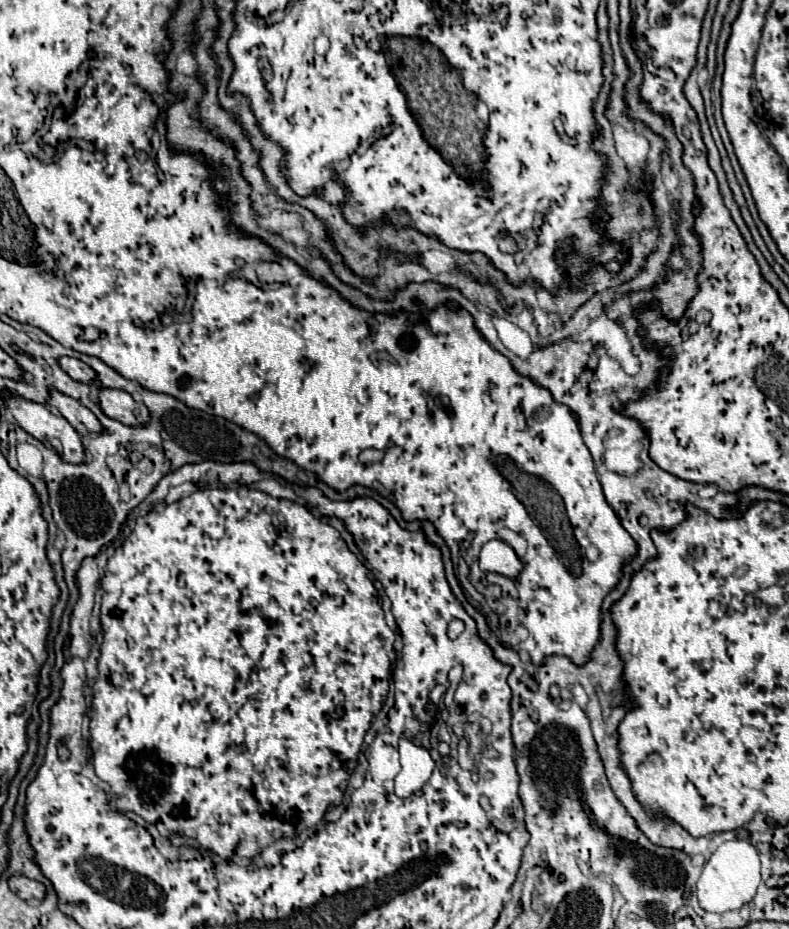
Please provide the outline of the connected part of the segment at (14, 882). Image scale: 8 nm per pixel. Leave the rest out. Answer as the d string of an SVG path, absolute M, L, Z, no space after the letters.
M20 874L10 878L10 888L24 900L44 900L44 896L46 896L46 886L44 884L28 880Z

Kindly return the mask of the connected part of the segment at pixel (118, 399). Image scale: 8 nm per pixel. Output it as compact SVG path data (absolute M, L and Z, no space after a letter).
M102 388L98 402L110 418L126 426L144 426L150 422L150 410L142 402L136 402L130 394L122 390Z

